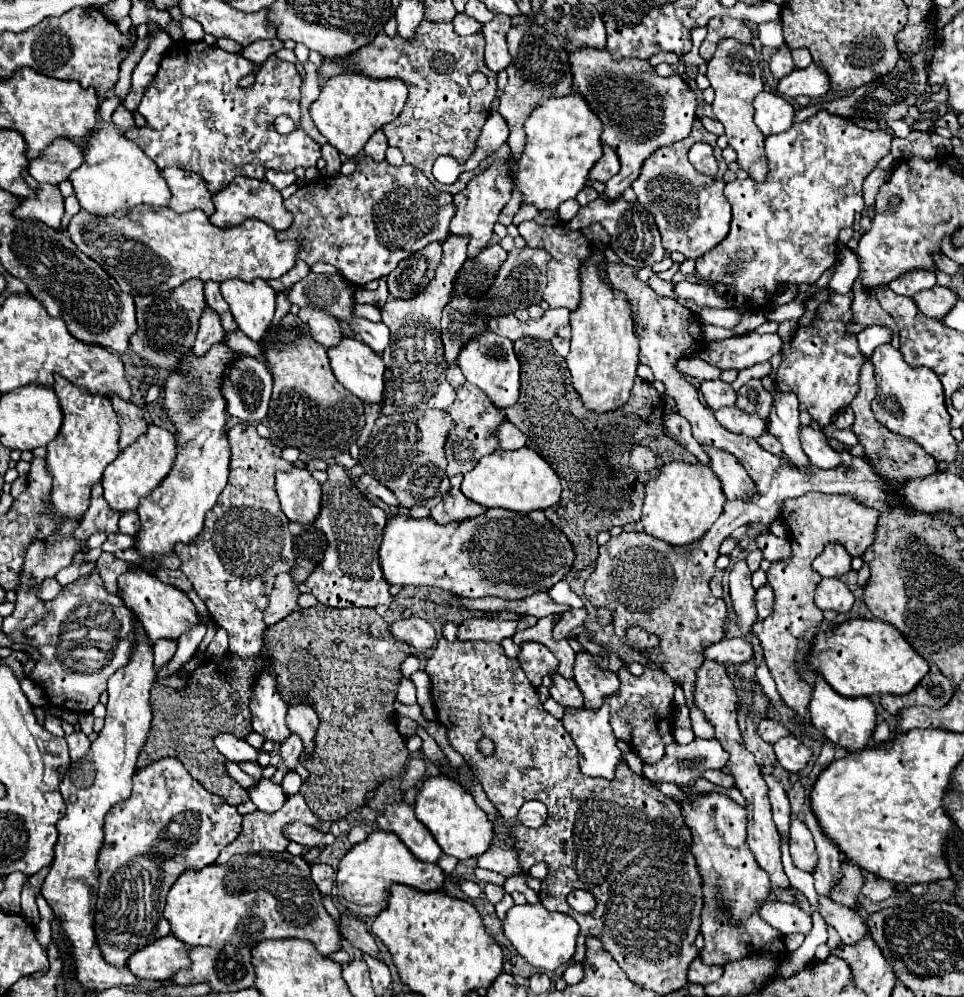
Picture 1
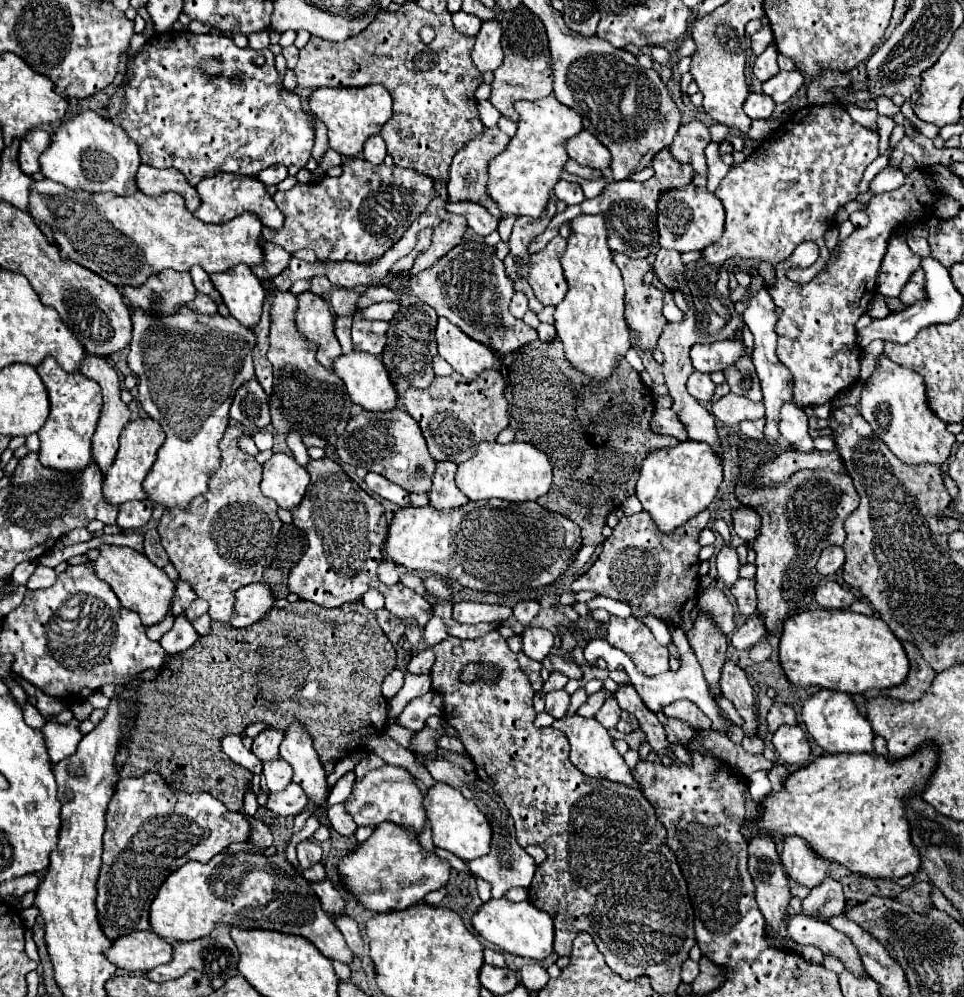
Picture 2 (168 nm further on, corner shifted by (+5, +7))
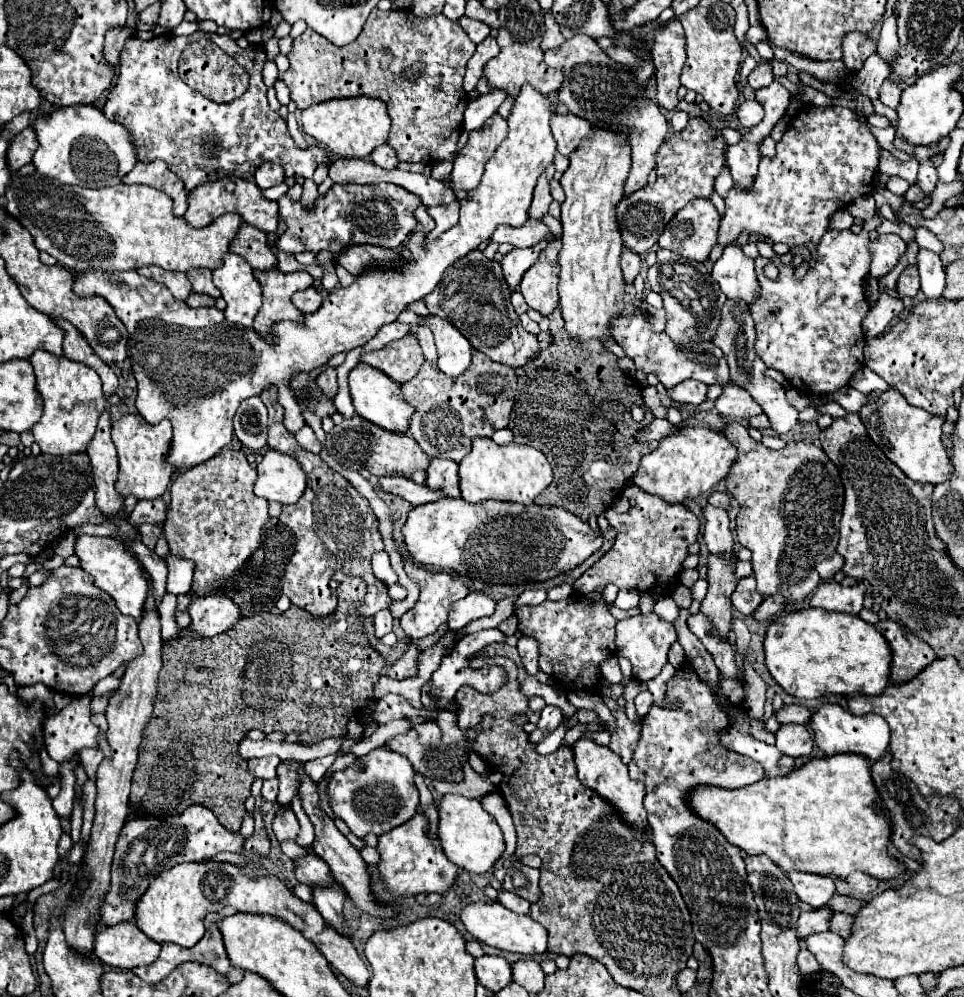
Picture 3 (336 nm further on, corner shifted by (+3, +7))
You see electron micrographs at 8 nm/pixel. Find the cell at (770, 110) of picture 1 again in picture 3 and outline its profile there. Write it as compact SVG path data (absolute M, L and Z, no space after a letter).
M743 101L737 109L737 119L743 127L753 127L763 119L763 107L757 101Z

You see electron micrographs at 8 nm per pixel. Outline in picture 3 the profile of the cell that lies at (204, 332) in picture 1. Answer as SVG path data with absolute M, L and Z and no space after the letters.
M191 293L191 295L187 297L187 305L189 305L189 307L213 307L213 305L215 305L215 299L209 297L209 295Z

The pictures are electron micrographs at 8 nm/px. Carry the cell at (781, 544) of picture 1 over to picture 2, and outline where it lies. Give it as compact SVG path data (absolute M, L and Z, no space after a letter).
M739 507L733 511L733 529L743 541L755 541L755 535L759 535L761 529L761 519L757 513L749 507Z

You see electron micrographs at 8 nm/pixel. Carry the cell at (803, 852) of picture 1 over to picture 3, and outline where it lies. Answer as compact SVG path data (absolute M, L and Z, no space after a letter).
M791 873L789 879L795 885L799 901L815 909L827 905L827 901L835 893L835 883L829 877L811 877L811 873Z

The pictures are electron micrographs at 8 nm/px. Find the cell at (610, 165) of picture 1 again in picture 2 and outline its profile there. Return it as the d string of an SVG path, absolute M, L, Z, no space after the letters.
M581 131L577 137L573 137L573 141L569 141L567 153L573 161L583 167L605 171L611 165L609 149L601 141L597 141L589 131Z

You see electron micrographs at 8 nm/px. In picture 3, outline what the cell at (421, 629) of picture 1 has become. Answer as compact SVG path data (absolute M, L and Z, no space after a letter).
M405 559L405 571L409 575L409 579L419 587L419 599L417 603L413 605L413 609L409 609L399 621L401 621L401 627L403 631L411 637L411 639L421 639L421 637L427 637L427 635L433 635L443 623L447 623L447 613L449 613L449 607L451 603L467 597L469 589L465 587L465 583L461 579L455 579L451 577L449 573L433 573L433 571L427 571L423 567L419 567L415 561L411 559Z

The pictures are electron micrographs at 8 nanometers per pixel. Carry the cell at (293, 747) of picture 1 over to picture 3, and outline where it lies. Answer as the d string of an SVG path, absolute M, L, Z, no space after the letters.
M277 779L265 781L263 787L261 787L261 797L263 797L263 801L275 801L275 799L277 799L277 787L279 787L279 781L277 781Z

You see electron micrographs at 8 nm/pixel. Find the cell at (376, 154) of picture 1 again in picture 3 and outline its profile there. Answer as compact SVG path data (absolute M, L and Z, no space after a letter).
M385 143L385 145L379 145L373 153L371 153L371 161L383 169L395 169L397 167L397 153Z

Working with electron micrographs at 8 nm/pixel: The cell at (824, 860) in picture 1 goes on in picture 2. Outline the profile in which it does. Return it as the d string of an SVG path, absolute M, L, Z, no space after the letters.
M827 875L817 887L811 889L811 893L803 899L803 913L811 915L813 911L819 911L825 921L829 917L845 911L845 895L843 895L843 885Z

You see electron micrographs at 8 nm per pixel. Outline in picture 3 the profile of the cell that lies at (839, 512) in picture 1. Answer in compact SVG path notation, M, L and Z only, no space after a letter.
M733 421L725 437L737 447L737 463L725 477L727 491L739 501L737 539L753 553L751 565L759 593L775 595L785 583L819 581L815 561L835 553L839 539L839 513L843 485L829 457L811 441L789 441L785 449L771 451L749 437L747 427Z

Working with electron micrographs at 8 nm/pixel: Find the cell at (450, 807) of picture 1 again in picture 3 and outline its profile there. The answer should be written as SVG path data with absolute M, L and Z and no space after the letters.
M443 795L439 803L439 841L443 853L461 869L469 873L487 873L495 867L505 851L503 833L497 821L481 807L479 799L467 799L463 795Z

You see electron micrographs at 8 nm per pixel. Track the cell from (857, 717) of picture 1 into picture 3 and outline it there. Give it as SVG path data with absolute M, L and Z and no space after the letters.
M823 705L819 711L815 711L811 719L811 729L815 735L817 747L827 755L837 753L857 753L869 759L869 763L875 763L883 759L887 747L889 747L889 725L879 715L853 715L839 705Z

